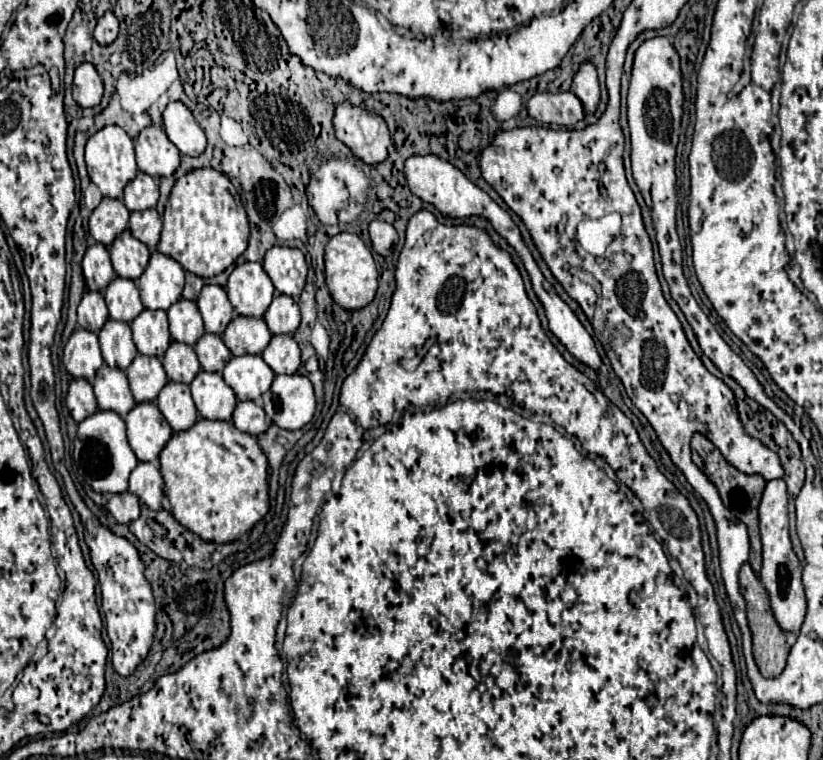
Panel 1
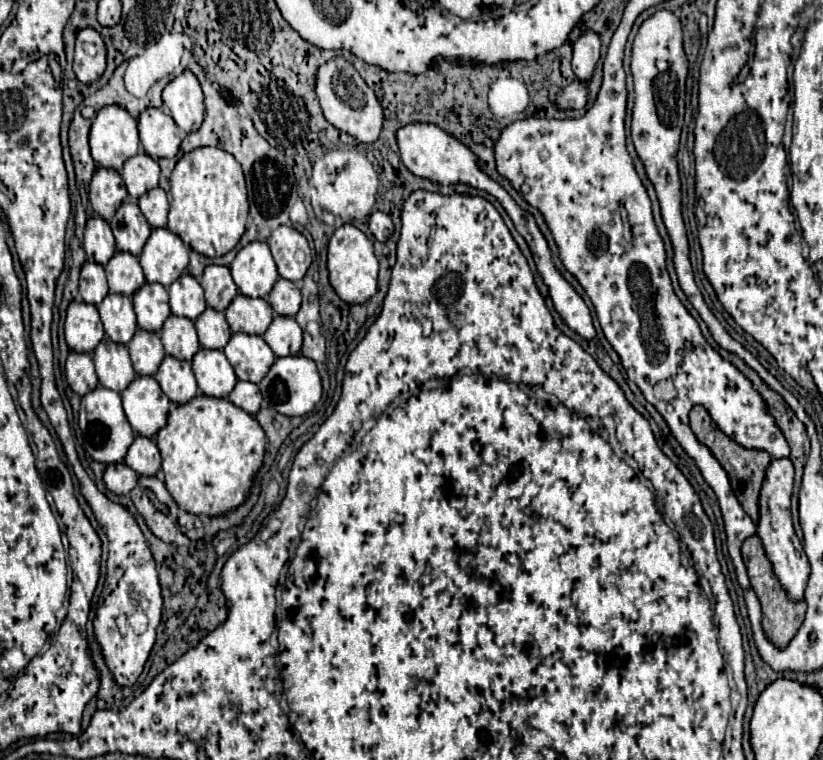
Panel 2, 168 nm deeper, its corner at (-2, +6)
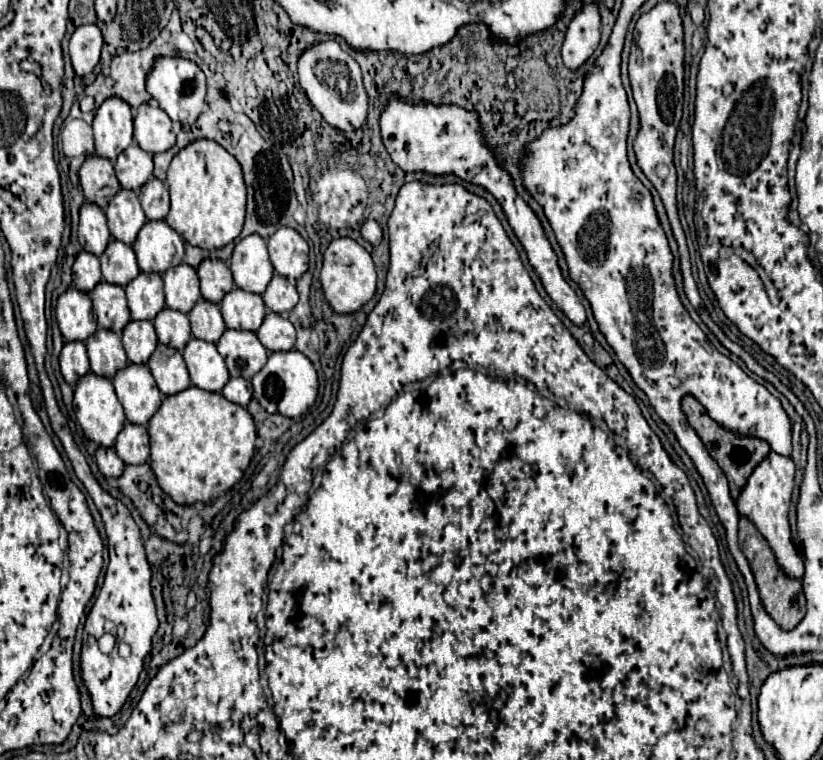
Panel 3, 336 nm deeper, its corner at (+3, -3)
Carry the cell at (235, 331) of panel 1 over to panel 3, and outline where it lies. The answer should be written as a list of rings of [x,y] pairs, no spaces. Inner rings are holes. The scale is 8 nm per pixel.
[[[237,286],[221,300],[219,308],[227,328],[235,328],[235,330],[255,332],[265,318],[265,304],[261,294],[243,292]]]

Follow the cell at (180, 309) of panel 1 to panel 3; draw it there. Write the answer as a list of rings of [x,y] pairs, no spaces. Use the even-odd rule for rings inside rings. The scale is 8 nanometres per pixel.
[[[185,262],[175,268],[169,268],[163,274],[163,280],[165,280],[167,306],[173,310],[181,310],[187,314],[193,308],[193,304],[201,298],[197,272],[193,266]]]

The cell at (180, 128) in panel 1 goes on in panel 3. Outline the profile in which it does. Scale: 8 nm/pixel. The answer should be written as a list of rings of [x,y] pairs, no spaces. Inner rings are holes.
[[[157,56],[155,64],[145,80],[147,92],[159,102],[159,106],[169,114],[173,122],[193,124],[205,106],[205,74],[189,58],[181,56]]]

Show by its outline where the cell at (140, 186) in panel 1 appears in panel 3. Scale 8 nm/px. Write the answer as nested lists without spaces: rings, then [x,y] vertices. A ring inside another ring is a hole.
[[[133,142],[117,156],[113,166],[123,188],[139,190],[153,174],[153,154],[143,152],[143,148]]]

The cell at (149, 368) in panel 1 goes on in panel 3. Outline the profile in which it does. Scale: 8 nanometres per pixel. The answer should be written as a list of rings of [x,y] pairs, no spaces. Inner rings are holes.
[[[129,320],[123,328],[123,346],[129,362],[145,364],[157,348],[157,334],[151,320]]]

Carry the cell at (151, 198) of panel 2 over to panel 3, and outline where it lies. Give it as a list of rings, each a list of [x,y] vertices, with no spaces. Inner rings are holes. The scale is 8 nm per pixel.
[[[151,176],[147,184],[143,184],[143,188],[139,190],[139,200],[147,220],[163,220],[169,212],[169,190],[165,182],[155,176]]]

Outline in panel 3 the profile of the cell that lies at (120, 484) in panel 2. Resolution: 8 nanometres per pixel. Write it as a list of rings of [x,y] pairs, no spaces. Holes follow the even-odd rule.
[[[99,446],[97,452],[95,452],[95,460],[97,460],[97,466],[103,472],[103,476],[119,478],[123,474],[125,464],[123,464],[123,460],[119,460],[119,456],[117,456],[117,452],[113,448]]]

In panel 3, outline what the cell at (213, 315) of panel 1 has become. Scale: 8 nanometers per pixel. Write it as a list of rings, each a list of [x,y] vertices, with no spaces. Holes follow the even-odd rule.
[[[205,258],[197,266],[197,274],[201,278],[201,294],[211,302],[221,302],[221,298],[235,286],[227,262],[217,258]]]

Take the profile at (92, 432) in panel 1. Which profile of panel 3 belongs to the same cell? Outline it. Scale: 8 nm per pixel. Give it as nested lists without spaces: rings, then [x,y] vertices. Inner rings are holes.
[[[93,372],[85,374],[79,378],[77,386],[75,386],[75,398],[73,398],[73,408],[75,408],[75,416],[85,432],[85,436],[89,440],[93,440],[97,446],[115,446],[117,434],[121,432],[123,424],[125,424],[125,410],[119,404],[113,384],[109,378],[105,376],[97,376]]]

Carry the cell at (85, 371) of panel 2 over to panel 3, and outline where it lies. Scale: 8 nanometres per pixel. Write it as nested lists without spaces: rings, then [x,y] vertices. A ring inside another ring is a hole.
[[[79,340],[65,342],[59,354],[59,364],[61,364],[61,374],[69,384],[75,384],[83,374],[87,374],[89,358],[85,350],[85,342],[79,342]]]

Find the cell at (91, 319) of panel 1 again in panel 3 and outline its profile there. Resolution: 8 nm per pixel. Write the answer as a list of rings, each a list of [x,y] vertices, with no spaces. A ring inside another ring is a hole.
[[[79,252],[73,264],[73,284],[83,292],[91,292],[101,282],[99,258],[91,252]]]

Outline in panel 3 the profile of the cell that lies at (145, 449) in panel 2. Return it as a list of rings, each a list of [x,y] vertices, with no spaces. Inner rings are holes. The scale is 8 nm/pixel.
[[[125,422],[115,442],[117,454],[125,464],[145,464],[149,458],[149,434],[141,424]]]

